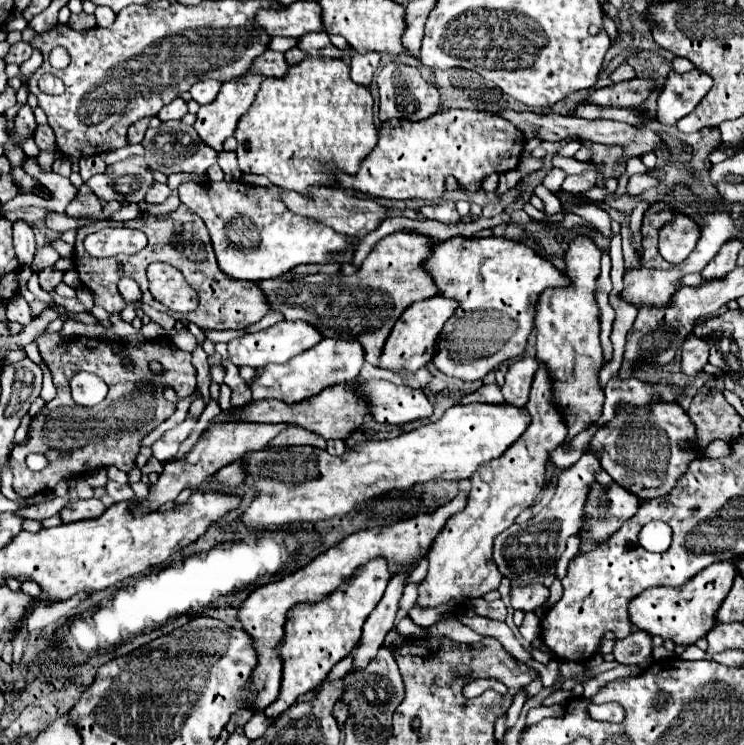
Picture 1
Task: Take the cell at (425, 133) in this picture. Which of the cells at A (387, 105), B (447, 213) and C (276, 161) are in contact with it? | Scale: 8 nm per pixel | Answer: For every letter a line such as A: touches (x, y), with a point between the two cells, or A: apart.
A: touches (412, 120)
B: touches (432, 202)
C: touches (359, 162)

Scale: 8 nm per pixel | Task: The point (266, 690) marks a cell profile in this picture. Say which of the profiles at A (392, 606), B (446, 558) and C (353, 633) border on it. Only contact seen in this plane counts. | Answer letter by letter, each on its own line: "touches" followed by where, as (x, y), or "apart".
A: touches (400, 569)
B: touches (445, 524)
C: touches (336, 587)

